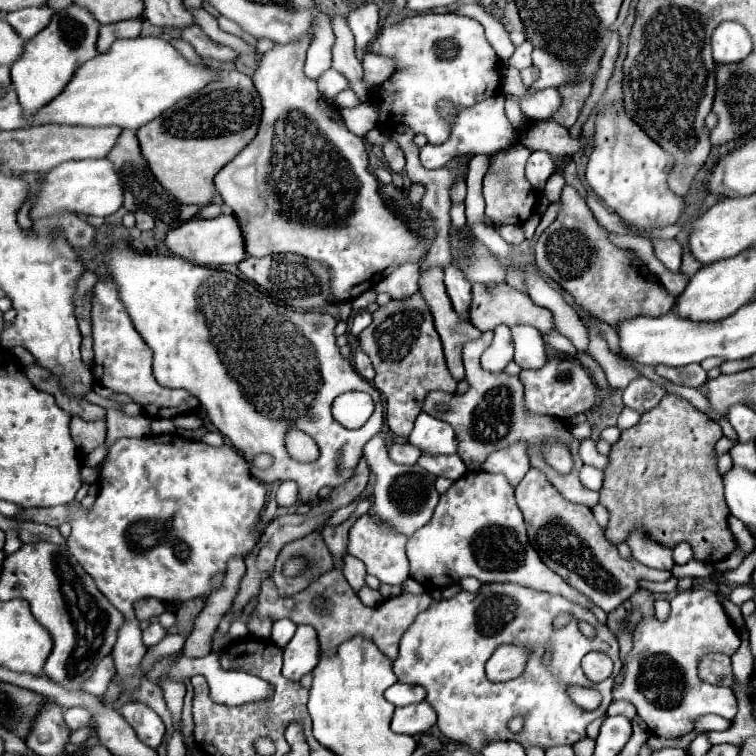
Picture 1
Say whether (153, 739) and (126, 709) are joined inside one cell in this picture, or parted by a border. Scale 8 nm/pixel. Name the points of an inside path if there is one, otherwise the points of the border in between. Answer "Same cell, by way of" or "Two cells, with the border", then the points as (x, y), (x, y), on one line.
Same cell, by way of (155, 738), (147, 713)

